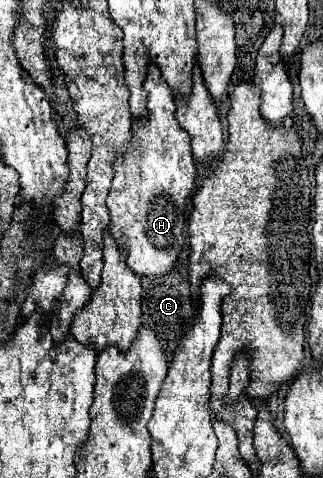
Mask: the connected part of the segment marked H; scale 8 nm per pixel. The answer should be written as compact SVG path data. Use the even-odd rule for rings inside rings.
M152 66L146 78L148 122L132 122L128 152L116 162L112 190L106 206L110 210L110 236L126 252L126 264L140 278L168 274L184 248L186 206L196 188L196 164L190 148L190 136L176 122L176 100L162 80L160 70Z

